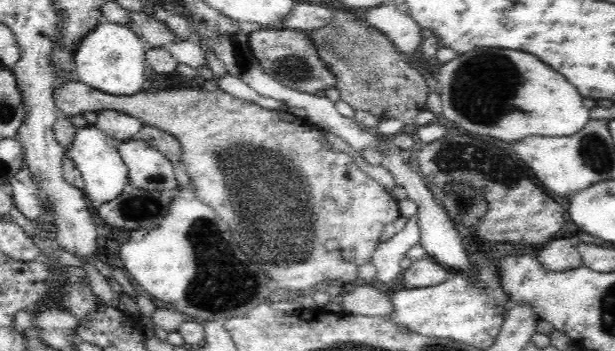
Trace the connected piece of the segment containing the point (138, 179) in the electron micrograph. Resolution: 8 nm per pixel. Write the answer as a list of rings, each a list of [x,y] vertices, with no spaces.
[[[134,137],[118,148],[130,172],[129,184],[145,190],[172,190],[177,185],[174,164],[163,153]]]

